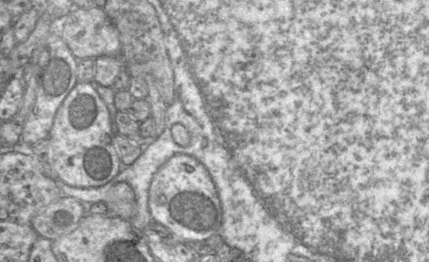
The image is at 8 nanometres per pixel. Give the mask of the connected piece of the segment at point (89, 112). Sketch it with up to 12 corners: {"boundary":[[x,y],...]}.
{"boundary":[[77,82],[56,111],[50,165],[99,187],[122,162],[109,110]]}

